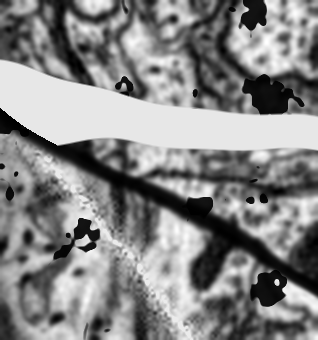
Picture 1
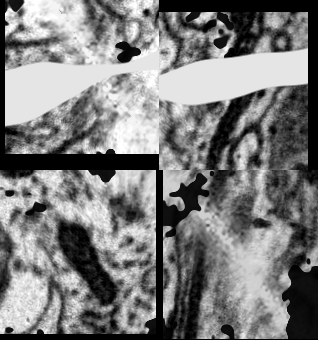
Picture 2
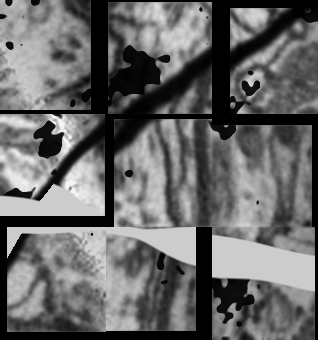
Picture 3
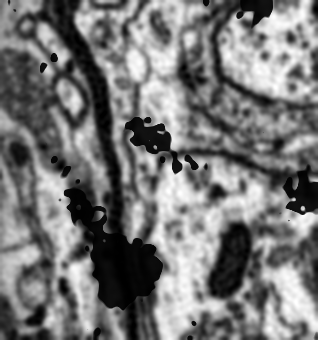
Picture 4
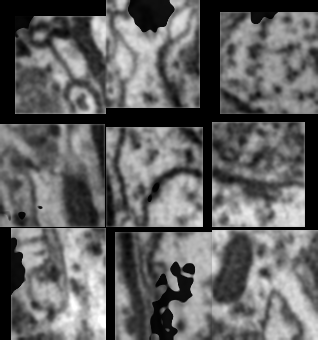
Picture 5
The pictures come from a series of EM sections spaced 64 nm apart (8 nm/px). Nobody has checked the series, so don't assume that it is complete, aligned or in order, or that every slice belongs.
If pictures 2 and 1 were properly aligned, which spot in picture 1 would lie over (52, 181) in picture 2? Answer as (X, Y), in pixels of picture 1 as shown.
(240, 207)

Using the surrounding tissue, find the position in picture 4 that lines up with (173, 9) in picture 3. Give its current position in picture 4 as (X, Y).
(165, 25)

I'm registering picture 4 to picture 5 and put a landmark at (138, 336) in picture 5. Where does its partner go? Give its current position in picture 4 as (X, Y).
(129, 332)

